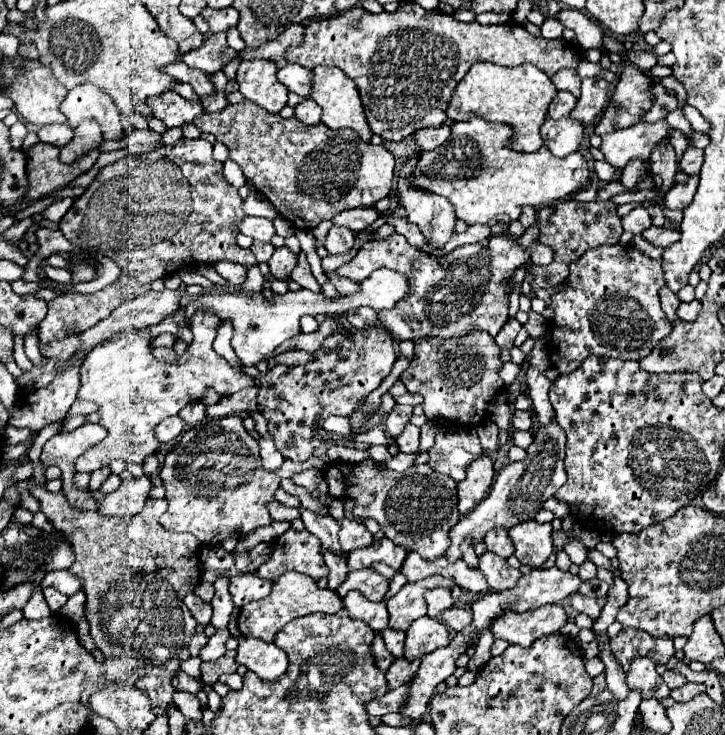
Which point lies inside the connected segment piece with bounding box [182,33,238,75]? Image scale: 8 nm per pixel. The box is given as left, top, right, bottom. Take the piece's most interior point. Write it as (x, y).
(215, 52)

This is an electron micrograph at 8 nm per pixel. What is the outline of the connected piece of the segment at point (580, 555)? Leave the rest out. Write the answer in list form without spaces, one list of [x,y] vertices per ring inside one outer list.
[[[568,537],[564,551],[570,555],[572,563],[578,563],[578,565],[580,565],[582,561],[586,561],[586,555],[588,555],[588,547],[586,547],[578,537]]]

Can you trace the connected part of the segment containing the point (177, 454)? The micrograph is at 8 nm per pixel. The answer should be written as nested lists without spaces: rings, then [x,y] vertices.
[[[228,415],[218,421],[204,421],[188,429],[174,449],[166,455],[162,467],[162,481],[166,487],[168,511],[160,525],[168,533],[192,533],[202,545],[222,545],[228,537],[240,539],[256,527],[270,525],[272,517],[268,503],[274,501],[274,491],[280,487],[280,473],[268,473],[260,465],[258,441],[244,429],[240,415]]]

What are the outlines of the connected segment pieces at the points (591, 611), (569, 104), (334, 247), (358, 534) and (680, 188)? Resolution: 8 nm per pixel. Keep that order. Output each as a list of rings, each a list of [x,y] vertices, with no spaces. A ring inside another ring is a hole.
[[[572,593],[570,595],[570,605],[578,611],[578,613],[586,613],[588,617],[592,617],[592,619],[598,619],[598,615],[600,615],[600,605],[596,603],[596,599],[592,599],[592,597],[586,597],[586,595],[582,595],[582,593]]]
[[[558,91],[558,95],[554,97],[554,101],[550,103],[548,117],[550,117],[550,119],[560,119],[560,117],[568,115],[568,113],[574,109],[576,101],[578,101],[578,99],[576,99],[574,95],[570,95],[568,91]]]
[[[334,225],[326,237],[326,243],[324,247],[330,251],[330,253],[348,253],[356,243],[356,237],[350,229],[346,227],[338,227]]]
[[[340,519],[340,545],[348,551],[356,549],[356,547],[366,547],[372,543],[372,533],[368,533],[368,529],[356,521],[356,519]]]
[[[690,177],[686,183],[672,185],[670,191],[664,195],[664,205],[666,209],[680,209],[684,211],[686,205],[690,205],[694,193],[698,187],[698,177]]]

